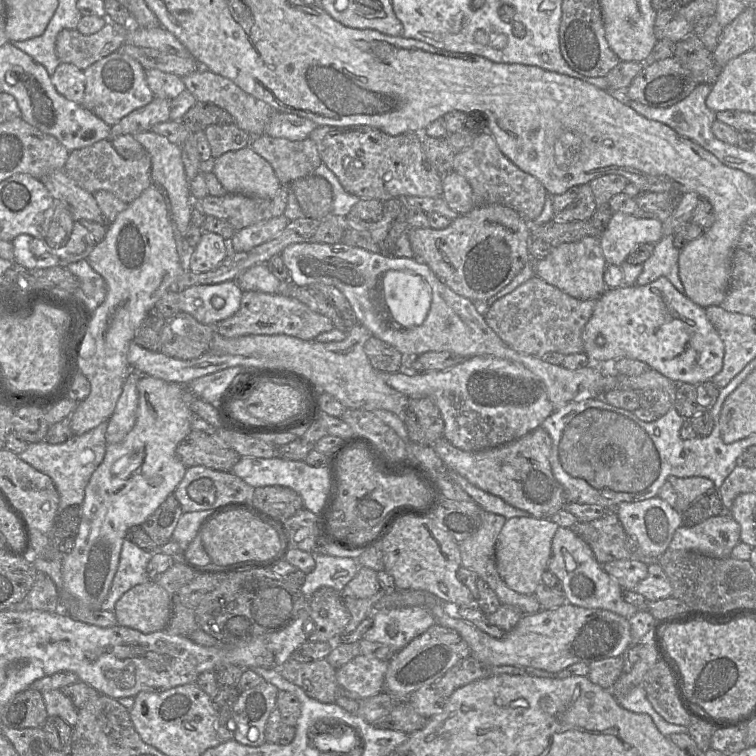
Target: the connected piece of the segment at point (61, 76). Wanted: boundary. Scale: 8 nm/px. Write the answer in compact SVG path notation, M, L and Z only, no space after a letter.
M60 63L52 74L51 81L65 98L77 104L82 103L86 86L83 70L70 63Z

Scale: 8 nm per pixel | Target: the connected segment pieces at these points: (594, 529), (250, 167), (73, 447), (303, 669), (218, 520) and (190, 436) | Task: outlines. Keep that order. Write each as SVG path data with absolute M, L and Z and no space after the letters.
M615 510L590 522L578 521L570 528L590 546L601 565L613 560L631 559L632 553L625 544L627 534Z
M250 145L216 158L213 173L231 194L270 199L281 187L272 166Z
M108 420L81 435L73 435L63 443L49 444L40 441L29 443L18 457L36 470L49 476L59 494L59 505L56 515L71 505L81 505L84 490L96 468L103 461L106 450L106 429Z
M326 658L312 662L289 659L279 668L283 678L301 687L309 697L322 703L335 703L340 689L336 671Z
M233 509L208 517L201 526L202 544L212 560L220 566L246 561L267 561L281 549L281 537L271 525L261 521L250 512Z
M191 430L176 447L176 455L185 467L205 466L230 472L241 458L225 444L219 444L211 432Z

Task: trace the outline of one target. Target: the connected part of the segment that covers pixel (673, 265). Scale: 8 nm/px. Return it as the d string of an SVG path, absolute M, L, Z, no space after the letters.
M663 235L655 244L651 257L643 263L643 269L635 285L647 285L660 277L668 281L681 293L685 294L684 286L679 277L680 251L674 246L674 235Z

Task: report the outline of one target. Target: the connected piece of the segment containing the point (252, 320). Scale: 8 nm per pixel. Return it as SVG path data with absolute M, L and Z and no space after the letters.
M244 291L239 310L214 327L216 333L225 338L284 334L302 340L314 340L319 334L335 328L328 317L314 312L297 299L285 294L268 294L259 291Z

